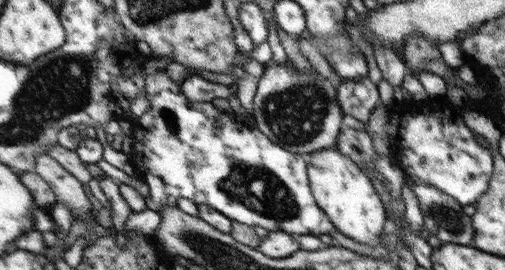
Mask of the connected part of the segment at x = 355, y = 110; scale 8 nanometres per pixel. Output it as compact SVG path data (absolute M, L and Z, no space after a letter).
M367 76L357 79L343 79L336 87L337 104L342 114L353 116L359 122L367 122L378 103L376 85Z

